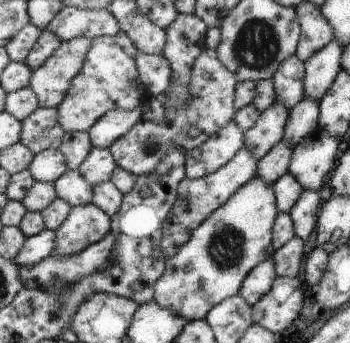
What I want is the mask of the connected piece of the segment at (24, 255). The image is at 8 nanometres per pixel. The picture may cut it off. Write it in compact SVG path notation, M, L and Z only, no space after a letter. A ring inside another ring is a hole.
M46 229L39 235L29 237L25 247L16 257L16 264L20 267L36 267L43 260L52 256L55 251L58 232Z

